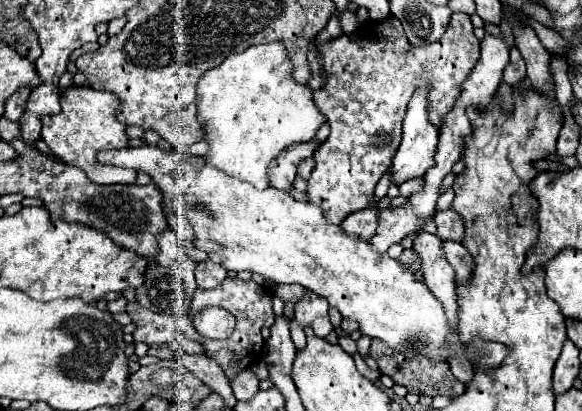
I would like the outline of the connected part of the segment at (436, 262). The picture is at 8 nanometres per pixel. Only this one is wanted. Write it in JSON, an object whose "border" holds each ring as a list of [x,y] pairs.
{"border":[[[418,231],[418,235],[414,237],[414,251],[420,257],[418,271],[424,275],[426,285],[432,289],[432,293],[436,293],[436,297],[440,297],[448,313],[448,321],[456,323],[458,303],[456,303],[456,287],[454,287],[454,269],[444,257],[442,241],[436,235]]]}

